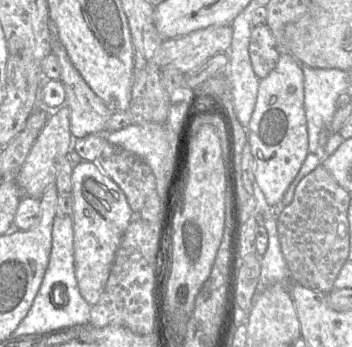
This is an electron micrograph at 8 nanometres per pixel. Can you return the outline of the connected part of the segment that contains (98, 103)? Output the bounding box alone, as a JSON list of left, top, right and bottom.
[50,20,111,138]

